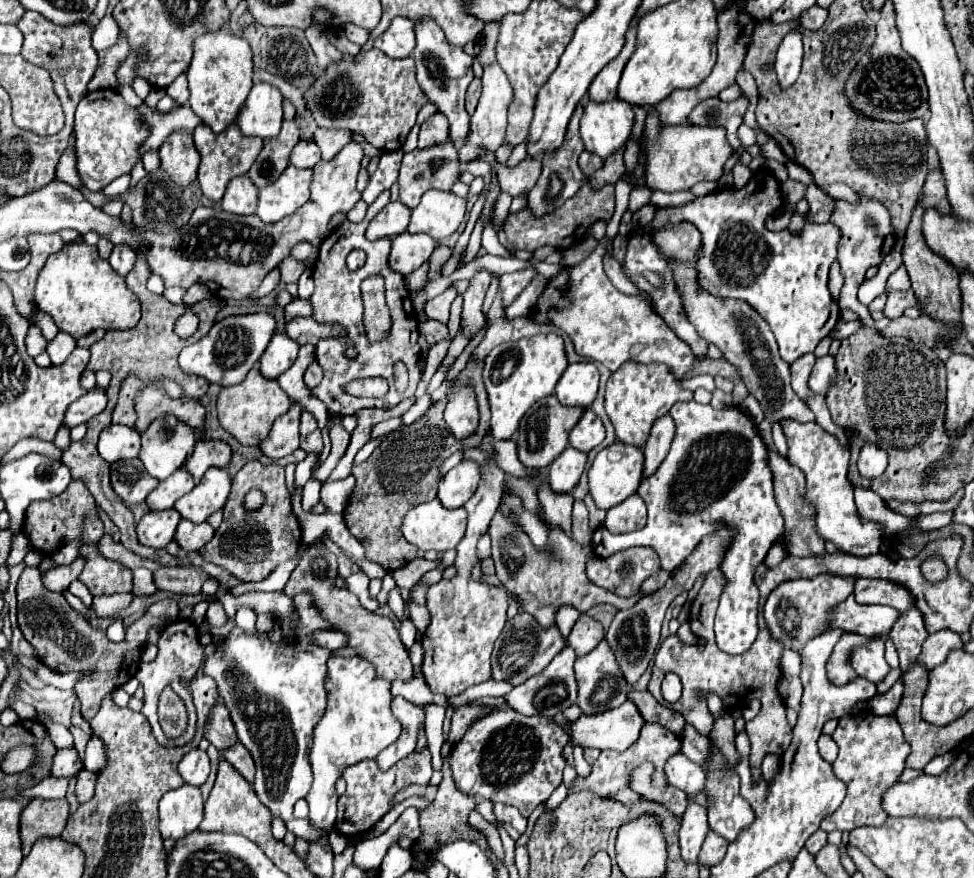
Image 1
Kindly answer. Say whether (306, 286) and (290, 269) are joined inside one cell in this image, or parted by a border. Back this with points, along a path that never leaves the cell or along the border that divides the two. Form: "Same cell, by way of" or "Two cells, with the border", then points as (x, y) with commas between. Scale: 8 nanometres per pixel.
Two cells, with the border (297, 283), (301, 275), (304, 273), (304, 271), (306, 271), (307, 269), (312, 269)

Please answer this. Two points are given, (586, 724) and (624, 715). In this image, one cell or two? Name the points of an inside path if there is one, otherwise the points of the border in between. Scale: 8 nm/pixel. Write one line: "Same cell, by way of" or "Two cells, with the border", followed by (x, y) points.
Same cell, by way of (606, 721)

